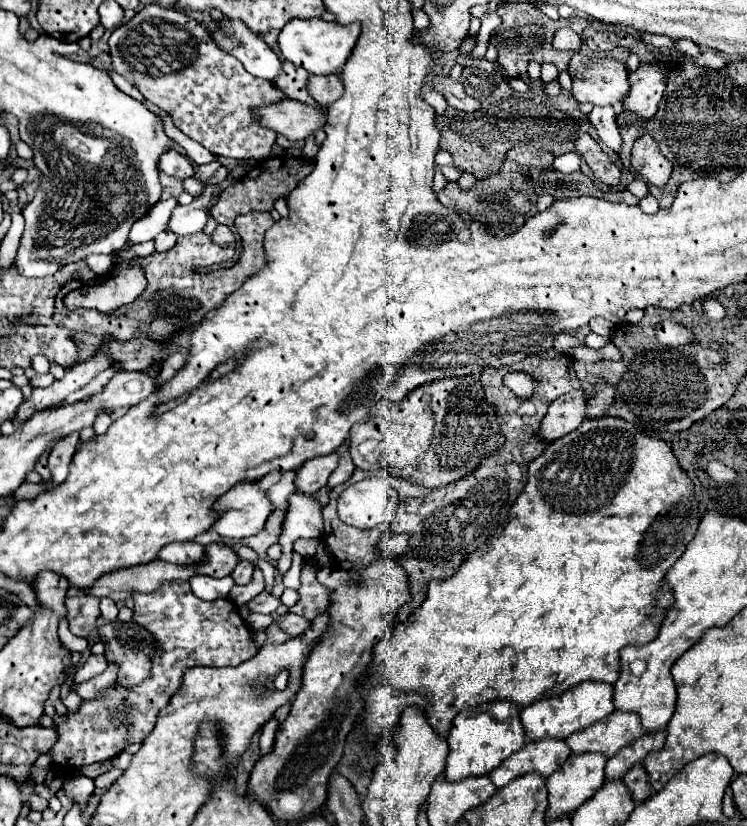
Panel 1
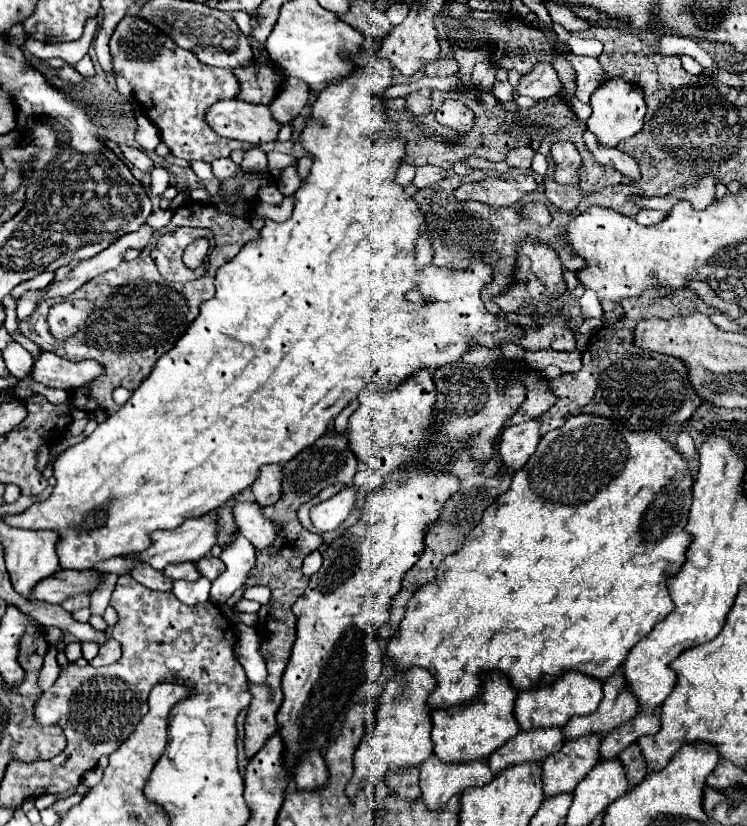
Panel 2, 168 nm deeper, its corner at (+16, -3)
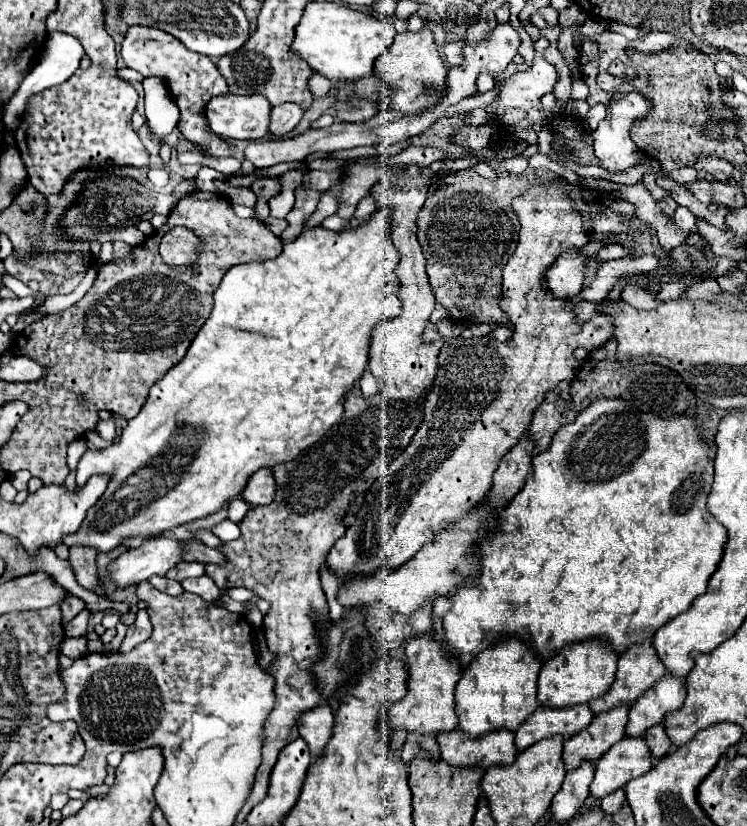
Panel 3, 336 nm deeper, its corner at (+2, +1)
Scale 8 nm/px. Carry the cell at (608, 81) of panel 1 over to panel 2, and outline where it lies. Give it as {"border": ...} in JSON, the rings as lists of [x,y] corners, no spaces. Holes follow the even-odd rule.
{"border":[[[538,64],[530,74],[522,76],[518,86],[518,94],[526,94],[528,98],[534,100],[558,96],[560,90],[562,90],[562,82],[550,64]]]}

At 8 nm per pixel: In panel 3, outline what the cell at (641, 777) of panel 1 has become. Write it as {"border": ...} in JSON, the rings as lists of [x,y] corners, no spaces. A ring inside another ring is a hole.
{"border":[[[662,722],[658,726],[652,726],[650,730],[646,730],[644,738],[646,738],[646,742],[648,742],[648,746],[650,746],[650,750],[656,758],[662,758],[672,746],[670,738],[666,736],[666,728],[664,728]]]}

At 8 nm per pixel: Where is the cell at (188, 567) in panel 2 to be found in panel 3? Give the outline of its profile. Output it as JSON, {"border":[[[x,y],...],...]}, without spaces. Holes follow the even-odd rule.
{"border":[[[180,562],[178,566],[174,566],[174,570],[166,572],[166,578],[182,582],[186,578],[196,578],[196,576],[202,576],[202,574],[204,574],[204,564],[198,564],[198,562]]]}

